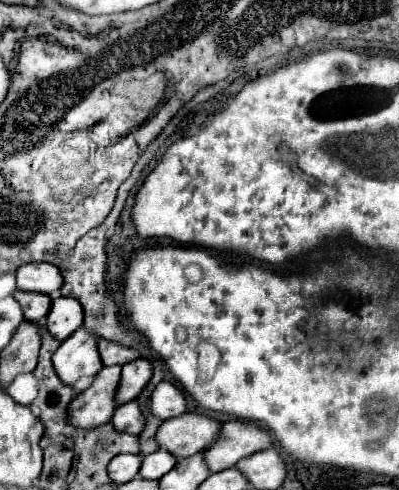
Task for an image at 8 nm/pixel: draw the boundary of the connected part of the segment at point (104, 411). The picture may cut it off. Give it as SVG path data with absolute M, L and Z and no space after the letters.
M119 365L103 367L95 375L95 381L85 391L81 391L67 407L69 423L83 429L95 429L99 425L109 423L113 417L113 411L117 409L115 391L117 391L119 379L121 379Z

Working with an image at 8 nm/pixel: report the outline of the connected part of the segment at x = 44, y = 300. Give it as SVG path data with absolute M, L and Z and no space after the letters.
M17 291L15 299L23 307L23 315L27 321L39 321L49 313L51 307L51 297L43 293L27 293L27 291Z

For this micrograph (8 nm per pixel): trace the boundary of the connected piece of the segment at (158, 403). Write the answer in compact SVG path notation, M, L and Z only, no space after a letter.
M161 381L151 393L151 415L165 421L181 415L183 411L187 411L187 403L181 389L169 381Z

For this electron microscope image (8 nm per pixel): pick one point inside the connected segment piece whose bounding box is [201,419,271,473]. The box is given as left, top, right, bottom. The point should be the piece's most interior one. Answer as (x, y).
(237, 439)

